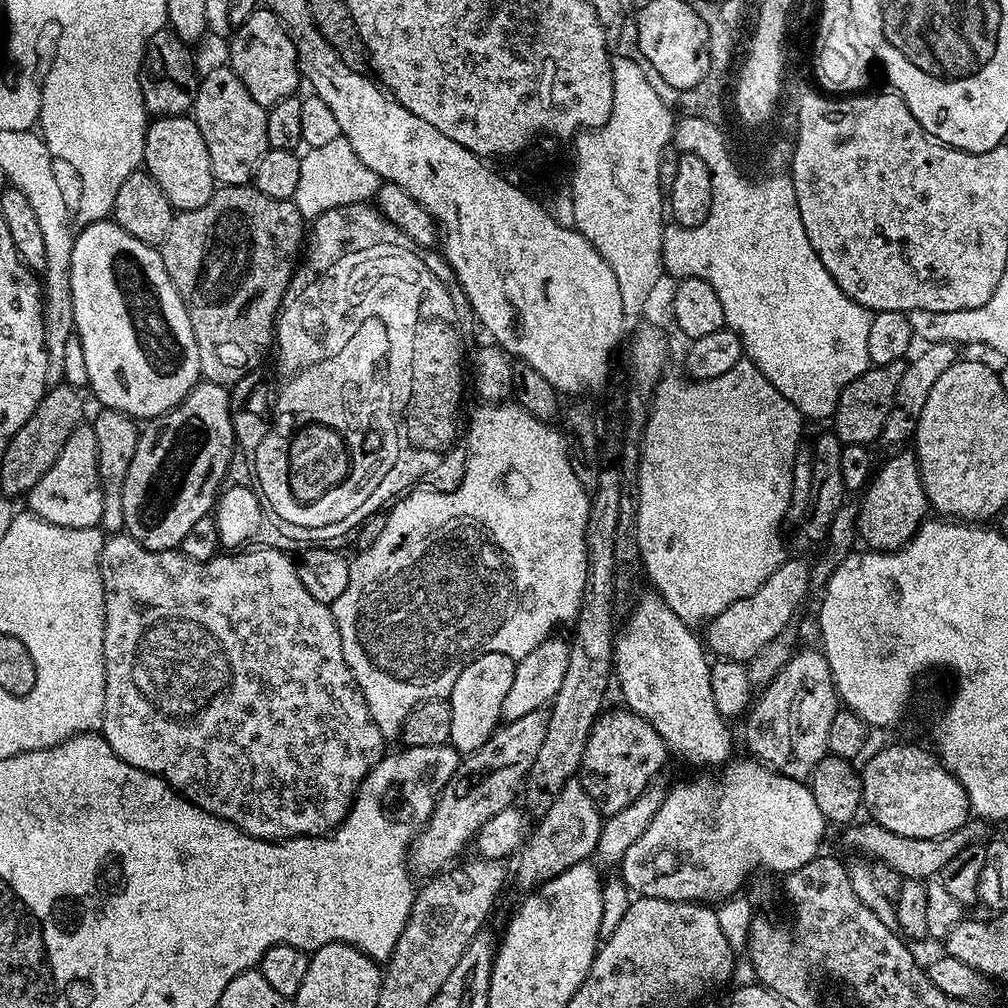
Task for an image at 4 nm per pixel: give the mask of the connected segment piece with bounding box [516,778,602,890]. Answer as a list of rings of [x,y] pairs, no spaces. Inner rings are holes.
[[[579,779],[566,782],[562,794],[554,798],[554,806],[546,810],[544,816],[535,821],[536,829],[531,829],[526,843],[518,853],[520,865],[516,868],[516,880],[524,890],[532,890],[553,880],[558,874],[570,870],[570,866],[583,864],[595,853],[600,837],[602,814]]]

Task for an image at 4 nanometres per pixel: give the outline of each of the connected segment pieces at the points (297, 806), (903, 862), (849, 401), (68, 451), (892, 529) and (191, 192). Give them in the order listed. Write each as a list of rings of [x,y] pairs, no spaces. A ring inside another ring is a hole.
[[[112,534],[105,539],[104,549],[100,551],[100,573],[104,583],[104,673],[106,674],[106,698],[104,699],[104,722],[102,725],[102,735],[109,746],[130,766],[134,766],[143,772],[149,772],[152,776],[157,776],[165,780],[174,791],[185,796],[192,804],[197,804],[202,810],[238,826],[251,836],[257,836],[259,840],[286,840],[294,836],[326,836],[332,829],[336,828],[346,817],[352,808],[352,801],[356,799],[357,792],[360,791],[360,784],[370,774],[370,770],[379,760],[386,755],[386,737],[380,733],[378,726],[372,721],[370,710],[366,706],[366,698],[342,654],[342,638],[338,634],[336,619],[332,617],[331,607],[318,598],[314,598],[306,591],[306,586],[302,586],[302,578],[298,578],[296,569],[297,561],[292,560],[280,548],[265,548],[263,546],[253,547],[251,550],[240,550],[232,554],[218,554],[207,562],[195,564],[190,558],[186,558],[179,550],[171,552],[155,552],[149,548],[141,546],[133,536],[127,534]]]
[[[979,818],[969,819],[967,824],[963,824],[949,836],[941,836],[939,840],[934,838],[902,838],[900,834],[886,830],[881,824],[875,822],[860,823],[853,823],[843,829],[844,844],[852,851],[852,854],[859,854],[869,861],[885,864],[887,868],[894,869],[904,880],[923,880],[925,882],[939,877],[946,862],[953,860],[959,852],[965,852],[966,849],[979,845],[979,840],[982,839],[981,841],[983,841],[989,835],[989,833],[987,834],[989,825]]]
[[[904,360],[893,364],[870,366],[842,394],[836,402],[836,415],[831,417],[830,424],[841,445],[866,444],[875,445],[879,441],[882,430],[886,426],[886,418],[896,406],[898,382],[902,382]]]
[[[80,423],[64,446],[57,460],[32,489],[26,493],[27,511],[63,528],[94,528],[102,518],[102,486],[96,469],[96,443],[91,423]]]
[[[900,450],[889,456],[892,457],[881,468],[879,465],[878,471],[868,481],[868,487],[864,489],[859,497],[859,500],[861,500],[860,504],[858,503],[858,515],[856,518],[858,536],[861,541],[865,540],[868,543],[865,545],[873,552],[896,552],[899,548],[904,547],[915,536],[920,525],[924,523],[930,512],[930,505],[922,486],[920,467],[916,461],[915,451]]]
[[[191,115],[162,116],[153,119],[148,126],[148,133],[144,135],[143,167],[152,175],[154,182],[162,186],[162,194],[171,202],[176,212],[198,210],[198,206],[206,206],[218,187],[214,174],[210,170],[210,154],[206,151],[206,142],[202,138],[202,130],[198,130],[196,121]]]

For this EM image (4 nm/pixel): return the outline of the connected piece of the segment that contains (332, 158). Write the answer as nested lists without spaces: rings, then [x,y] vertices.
[[[341,138],[326,146],[308,148],[305,153],[300,156],[298,190],[294,197],[305,221],[312,222],[334,207],[371,201],[379,192],[382,183],[380,176],[374,174],[374,170],[370,170],[370,166],[366,166],[358,154],[354,154],[354,146],[350,146],[348,140]]]

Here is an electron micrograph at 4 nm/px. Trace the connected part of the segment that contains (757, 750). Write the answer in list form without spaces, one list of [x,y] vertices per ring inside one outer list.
[[[812,648],[805,652],[793,651],[783,670],[768,681],[761,692],[764,693],[761,696],[759,693],[754,707],[746,716],[748,729],[744,736],[752,751],[749,753],[783,776],[807,781],[814,766],[818,766],[820,759],[829,755],[830,722],[834,722],[834,714],[838,710],[832,671],[823,651],[816,649],[815,652]]]

